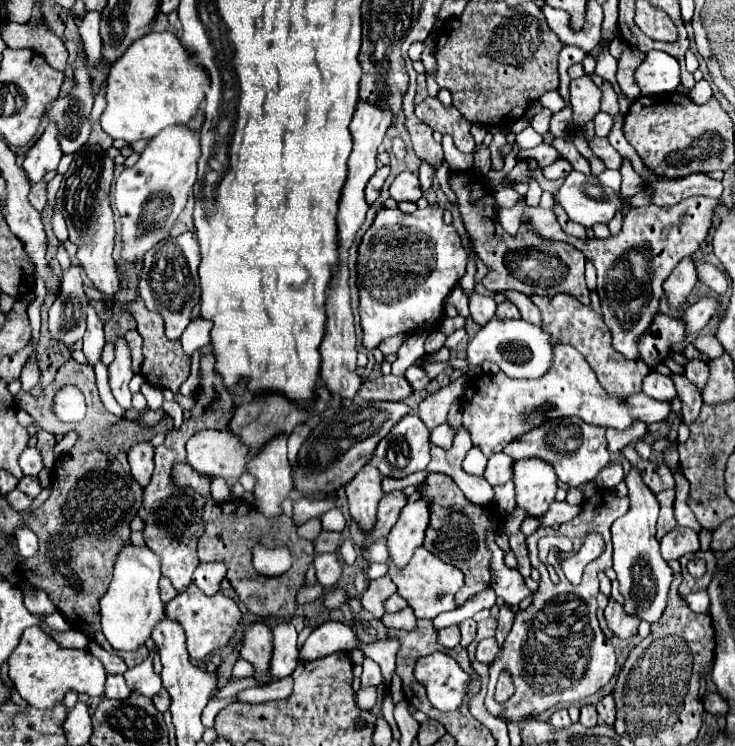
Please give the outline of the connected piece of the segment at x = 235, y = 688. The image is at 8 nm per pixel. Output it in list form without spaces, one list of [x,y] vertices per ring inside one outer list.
[[[253,677],[243,679],[231,679],[227,685],[221,688],[217,694],[217,698],[230,698],[233,697],[233,701],[236,699],[236,695],[247,688],[258,686],[257,681]]]

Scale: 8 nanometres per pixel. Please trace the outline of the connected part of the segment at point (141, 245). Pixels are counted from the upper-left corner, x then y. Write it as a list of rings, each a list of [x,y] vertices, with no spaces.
[[[168,127],[154,137],[142,151],[134,167],[126,167],[114,185],[114,205],[122,223],[122,255],[124,265],[142,267],[142,257],[160,241],[164,241],[176,217],[188,201],[188,193],[196,183],[196,161],[200,159],[200,133],[188,127]]]

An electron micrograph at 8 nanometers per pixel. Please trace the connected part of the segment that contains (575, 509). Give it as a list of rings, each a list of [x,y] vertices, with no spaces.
[[[566,501],[564,503],[552,503],[548,513],[544,517],[540,517],[540,527],[554,527],[556,525],[562,525],[562,521],[572,521],[572,517],[580,513],[580,505],[568,505]]]

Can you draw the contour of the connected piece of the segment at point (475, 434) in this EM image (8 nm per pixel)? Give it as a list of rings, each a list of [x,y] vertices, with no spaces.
[[[556,345],[554,359],[548,373],[540,379],[512,379],[502,371],[488,375],[476,375],[468,381],[462,397],[464,427],[472,435],[472,443],[482,449],[486,457],[504,449],[508,441],[514,441],[522,433],[540,425],[548,417],[580,417],[590,425],[604,429],[628,429],[632,421],[644,421],[646,425],[662,421],[670,415],[670,401],[656,401],[644,393],[632,397],[612,397],[602,389],[596,373],[570,345]]]

